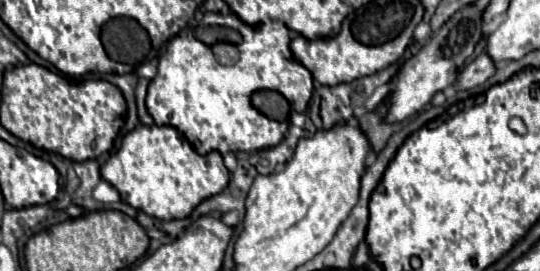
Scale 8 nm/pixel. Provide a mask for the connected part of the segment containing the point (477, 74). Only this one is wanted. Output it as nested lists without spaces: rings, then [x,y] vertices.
[[[483,52],[471,64],[467,64],[463,68],[463,72],[459,72],[455,88],[457,90],[471,90],[471,88],[483,84],[485,80],[489,80],[489,76],[493,76],[495,70],[497,68],[495,68],[493,60],[489,60],[489,56],[485,56],[485,52]]]

